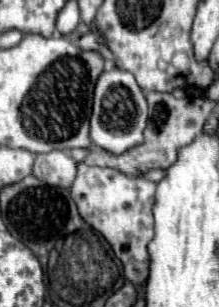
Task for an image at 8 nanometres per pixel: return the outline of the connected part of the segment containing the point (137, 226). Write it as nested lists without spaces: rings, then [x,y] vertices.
[[[79,164],[71,196],[83,216],[97,232],[111,244],[115,256],[123,262],[125,278],[133,284],[143,284],[149,276],[149,252],[147,244],[153,238],[153,204],[157,184],[145,178],[129,178],[111,168],[93,168]]]

